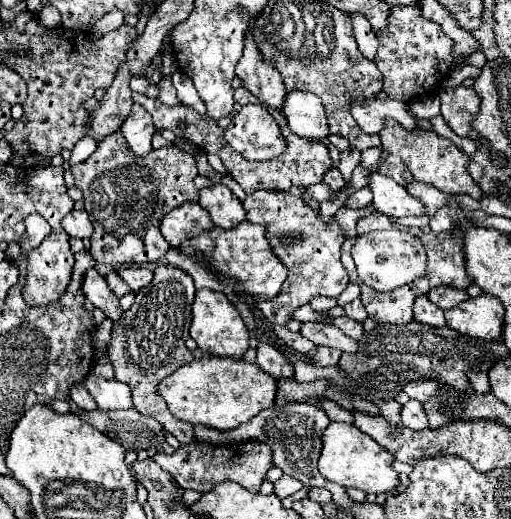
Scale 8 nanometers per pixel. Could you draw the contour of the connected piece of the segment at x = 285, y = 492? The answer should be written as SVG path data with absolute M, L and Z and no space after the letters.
M284 475L282 479L278 479L276 483L274 483L274 493L280 497L280 499L284 499L284 497L290 497L290 495L294 495L296 491L300 491L304 485L298 481L298 479L292 479L292 477L288 477L288 475Z

